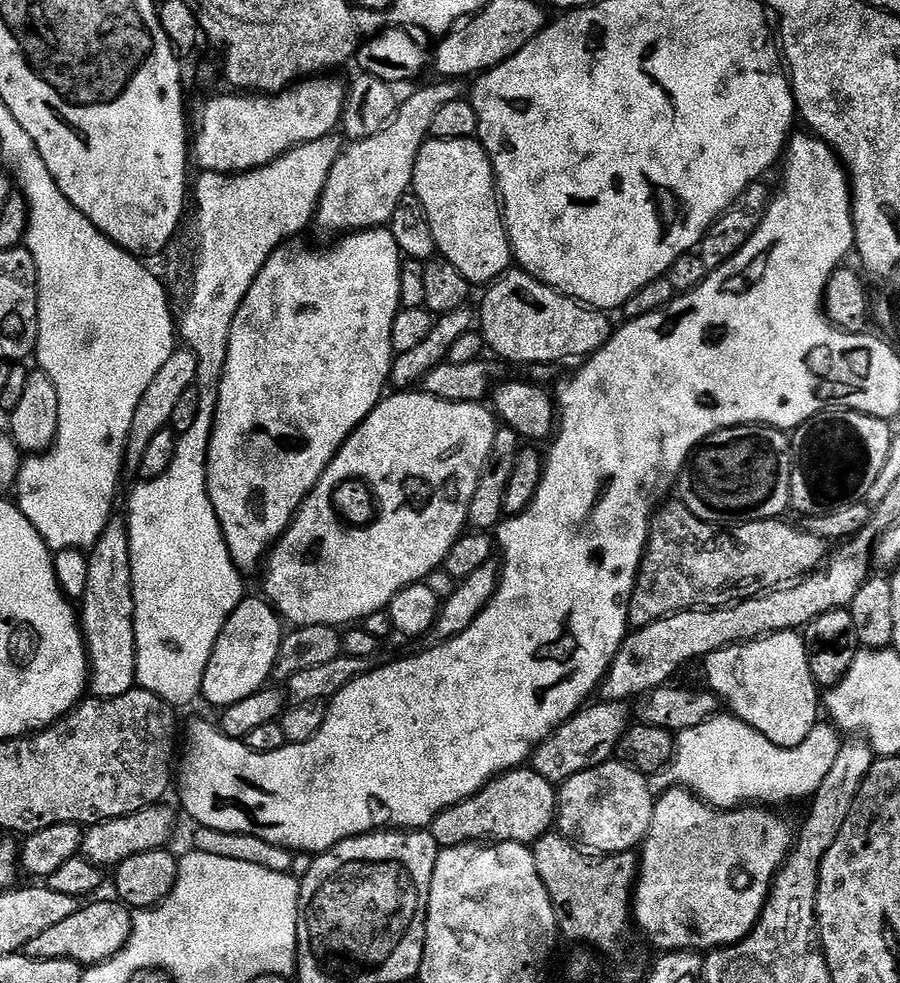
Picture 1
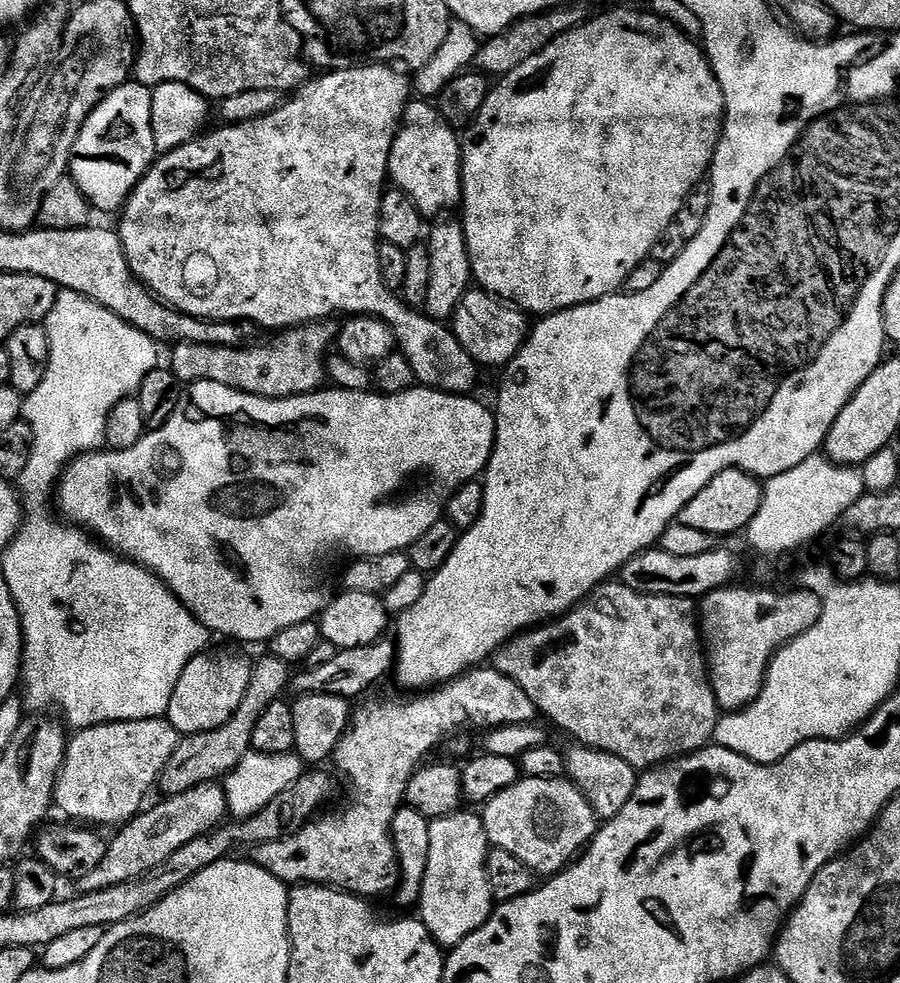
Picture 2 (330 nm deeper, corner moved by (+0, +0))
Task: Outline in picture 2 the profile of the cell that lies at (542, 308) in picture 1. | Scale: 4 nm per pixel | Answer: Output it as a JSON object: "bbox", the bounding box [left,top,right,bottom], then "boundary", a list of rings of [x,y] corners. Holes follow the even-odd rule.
{"bbox":[450,290,530,365],"boundary":[[[469,290],[456,308],[455,316],[451,317],[450,327],[466,350],[481,365],[507,365],[520,352],[530,331],[529,313],[517,308],[511,300],[503,300],[493,292]]]}

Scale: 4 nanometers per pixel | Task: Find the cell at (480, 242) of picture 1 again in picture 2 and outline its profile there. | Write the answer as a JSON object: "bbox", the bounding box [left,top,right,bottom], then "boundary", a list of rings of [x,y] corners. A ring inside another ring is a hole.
{"bbox":[388,99,464,218],"boundary":[[[413,99],[404,112],[390,154],[388,171],[394,184],[396,180],[395,187],[412,196],[425,216],[435,218],[439,212],[461,203],[464,190],[462,140],[456,137],[455,130],[440,117],[439,107],[436,109],[427,99],[419,99]]]}

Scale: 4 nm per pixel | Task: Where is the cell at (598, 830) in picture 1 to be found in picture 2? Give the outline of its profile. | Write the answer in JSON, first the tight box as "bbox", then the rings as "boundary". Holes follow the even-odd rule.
{"bbox":[482,776,598,874],"boundary":[[[524,776],[515,780],[488,799],[482,815],[493,845],[515,850],[529,868],[537,873],[548,872],[544,874],[555,874],[573,863],[598,831],[598,817],[588,797],[571,779],[554,776]]]}

